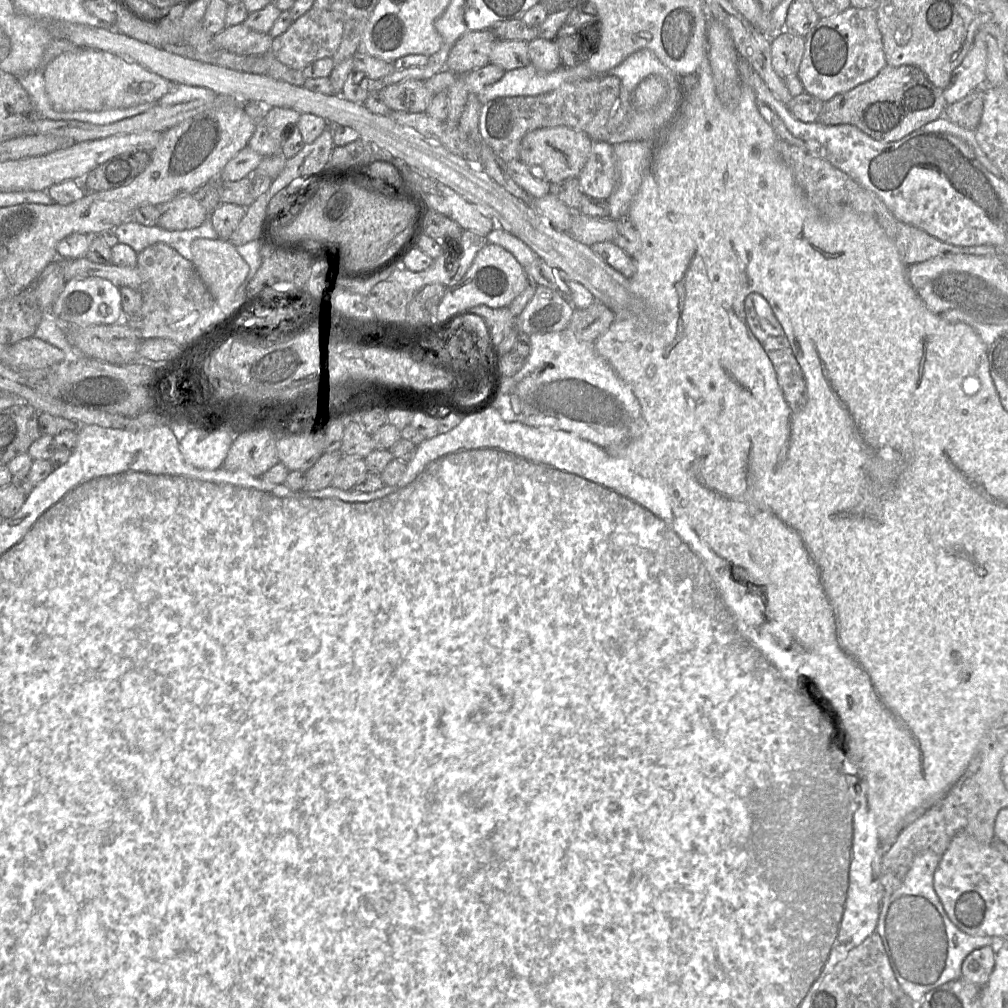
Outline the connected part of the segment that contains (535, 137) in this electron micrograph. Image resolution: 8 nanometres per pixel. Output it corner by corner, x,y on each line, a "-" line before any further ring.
567,126
539,128
528,132
520,142
519,158
529,167
539,167
549,183
578,177
590,155
593,140
584,132

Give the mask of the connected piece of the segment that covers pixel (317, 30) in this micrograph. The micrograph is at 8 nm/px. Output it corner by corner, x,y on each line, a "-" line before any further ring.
312,7
292,22
281,35
273,38
270,53
284,65
302,70
313,62
337,52
342,41
344,22
336,19
328,9

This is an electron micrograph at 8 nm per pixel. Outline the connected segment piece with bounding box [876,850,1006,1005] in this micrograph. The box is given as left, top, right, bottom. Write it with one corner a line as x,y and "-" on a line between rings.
931,850
921,851
914,857
902,884
883,896
876,925
876,933
881,937
904,997
917,1005
930,990
961,978
962,963
972,951
984,946
996,949
1006,939
970,935
951,922
933,886
941,857

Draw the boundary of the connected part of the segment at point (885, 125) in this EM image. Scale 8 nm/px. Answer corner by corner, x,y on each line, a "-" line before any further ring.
886,65
874,78
825,101
816,121
824,125
851,124
875,140
895,142
943,116
947,106
948,104
943,97
943,89
934,86
918,67

